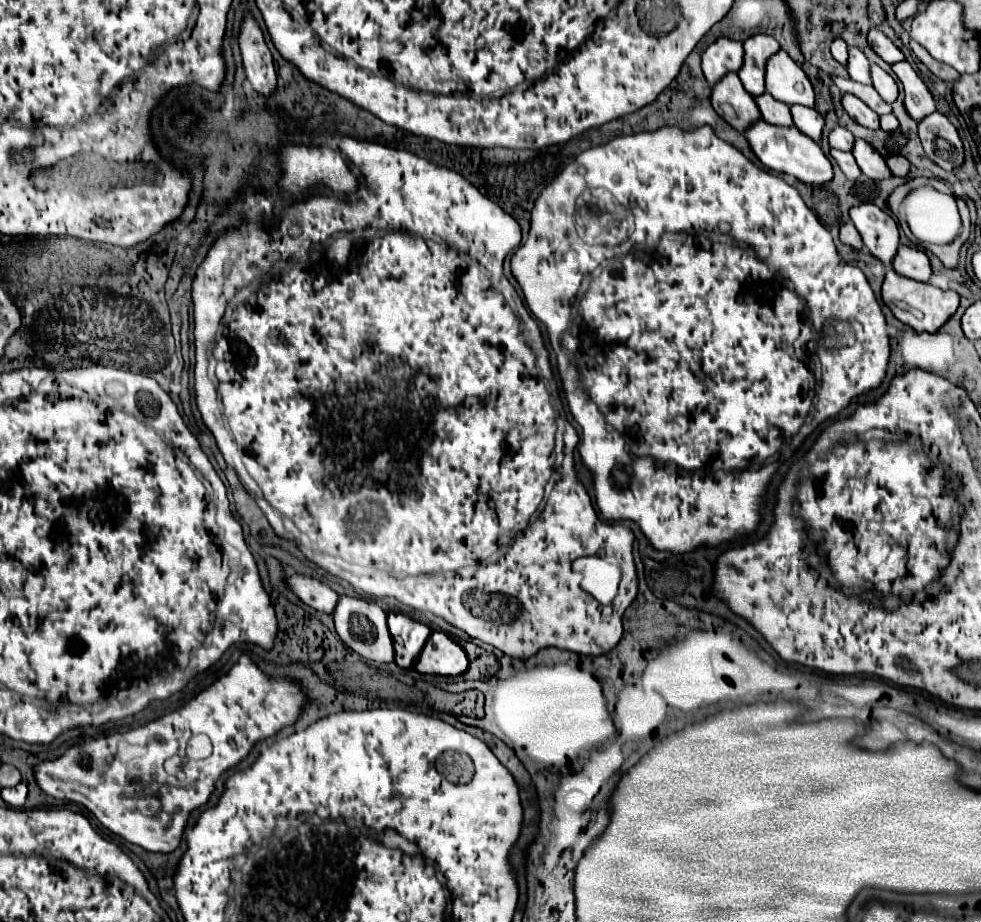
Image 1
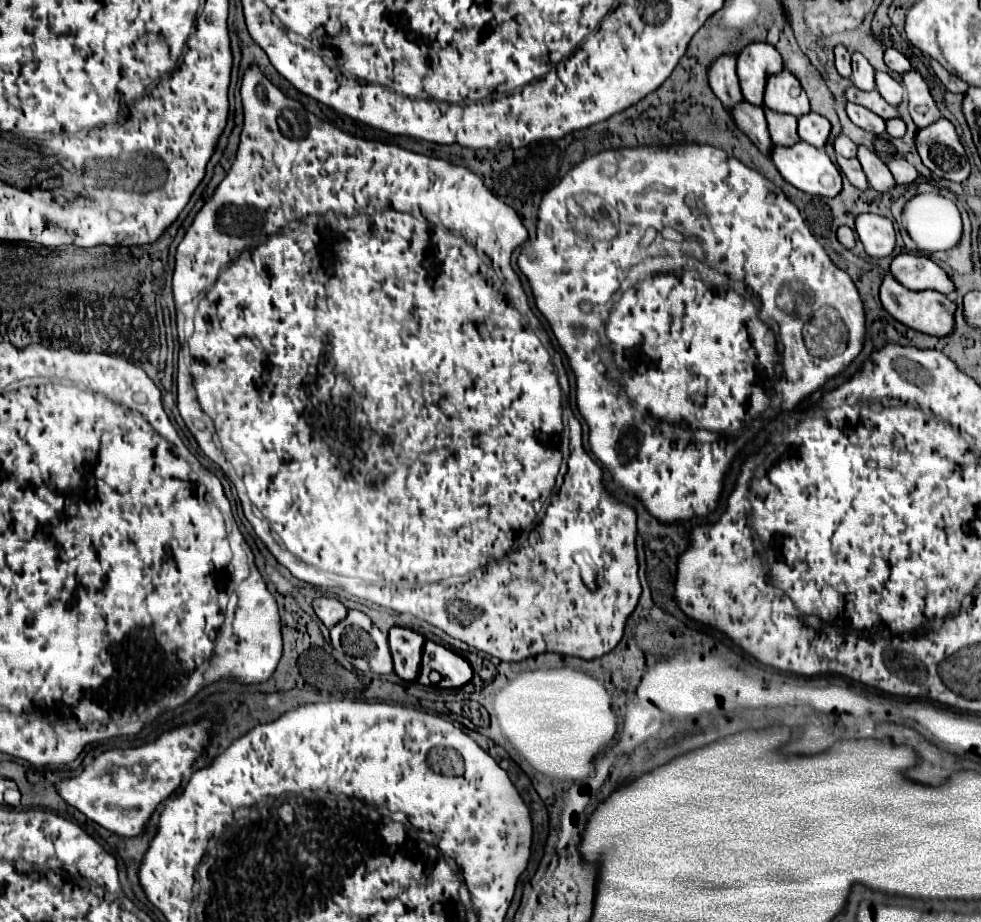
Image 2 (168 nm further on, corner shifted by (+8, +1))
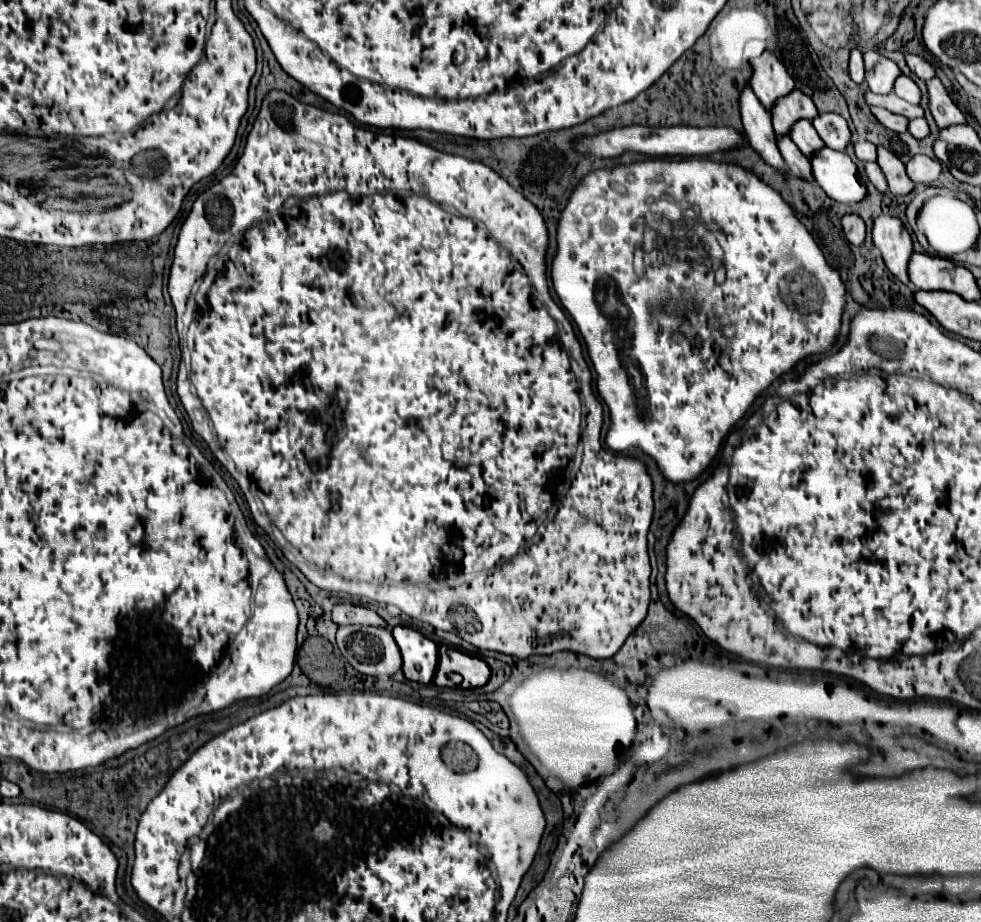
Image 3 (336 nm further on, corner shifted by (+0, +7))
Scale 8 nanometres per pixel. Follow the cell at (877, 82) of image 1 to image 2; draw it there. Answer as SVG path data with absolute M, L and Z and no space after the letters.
M878 72L876 74L876 88L882 94L882 98L892 104L898 106L902 102L902 84L898 80L894 80L892 76L888 76L886 72Z

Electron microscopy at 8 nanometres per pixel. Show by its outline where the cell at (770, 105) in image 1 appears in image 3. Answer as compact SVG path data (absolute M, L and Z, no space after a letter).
M796 122L794 124L794 144L807 157L812 156L816 150L820 150L820 146L824 146L824 142L820 140L820 136L816 134L816 130L810 122Z

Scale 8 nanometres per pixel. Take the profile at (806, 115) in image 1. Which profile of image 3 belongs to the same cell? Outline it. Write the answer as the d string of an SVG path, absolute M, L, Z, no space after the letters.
M818 114L812 120L822 142L832 150L844 150L850 142L850 130L840 114Z

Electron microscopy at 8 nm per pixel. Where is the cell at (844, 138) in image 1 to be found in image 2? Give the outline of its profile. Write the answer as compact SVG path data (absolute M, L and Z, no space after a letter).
M840 134L840 136L836 138L834 148L836 148L836 154L840 154L840 156L844 156L844 158L854 158L856 152L858 152L858 146L856 146L850 138L846 138L844 134Z

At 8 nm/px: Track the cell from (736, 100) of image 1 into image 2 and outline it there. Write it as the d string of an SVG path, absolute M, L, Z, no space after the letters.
M744 102L744 104L738 104L736 108L732 108L730 114L732 114L736 126L760 148L760 152L770 156L770 150L774 148L774 142L772 142L770 132L768 132L764 110L760 106Z

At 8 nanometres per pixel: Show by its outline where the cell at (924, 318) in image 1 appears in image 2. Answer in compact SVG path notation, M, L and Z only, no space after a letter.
M890 274L884 278L884 284L880 288L880 300L882 306L902 324L906 324L908 328L914 328L918 332L926 332L932 336L950 336L954 332L954 312L956 312L956 304L946 296L940 294L936 290L922 290L922 292L914 292L904 288L900 282L896 282Z

